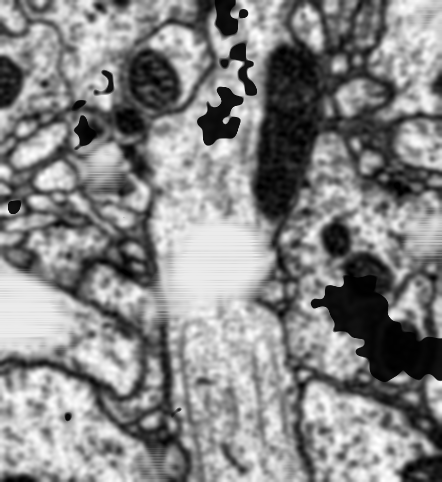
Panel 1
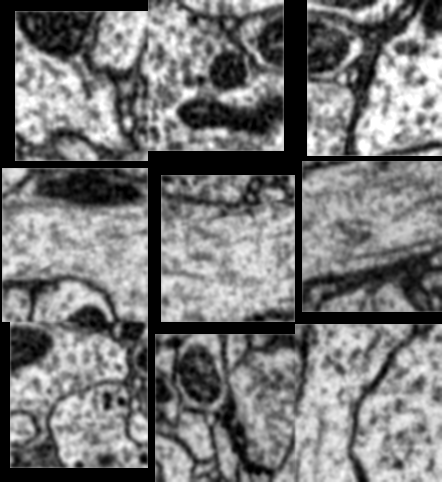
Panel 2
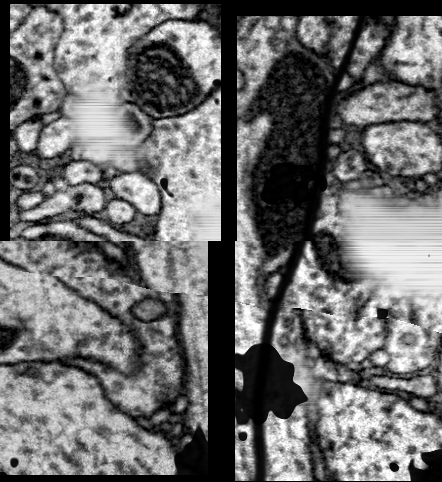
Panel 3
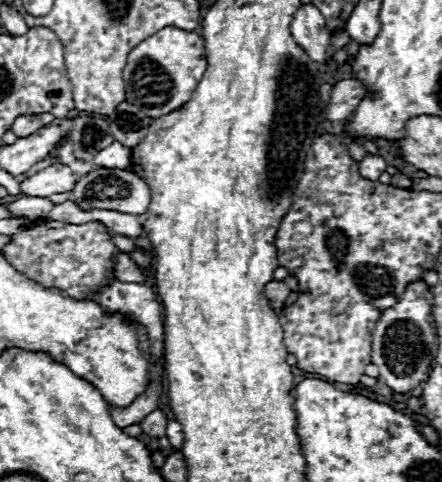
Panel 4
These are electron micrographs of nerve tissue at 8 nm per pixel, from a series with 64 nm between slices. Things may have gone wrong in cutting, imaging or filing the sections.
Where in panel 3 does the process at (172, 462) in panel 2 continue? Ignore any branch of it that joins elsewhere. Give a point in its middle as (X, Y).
(57, 138)

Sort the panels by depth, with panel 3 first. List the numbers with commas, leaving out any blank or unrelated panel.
3, 1, 4, 2

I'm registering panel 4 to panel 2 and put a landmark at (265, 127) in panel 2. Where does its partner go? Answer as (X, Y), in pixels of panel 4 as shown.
(322, 316)

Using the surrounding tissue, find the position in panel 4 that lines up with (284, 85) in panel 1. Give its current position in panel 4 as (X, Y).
(284, 85)

